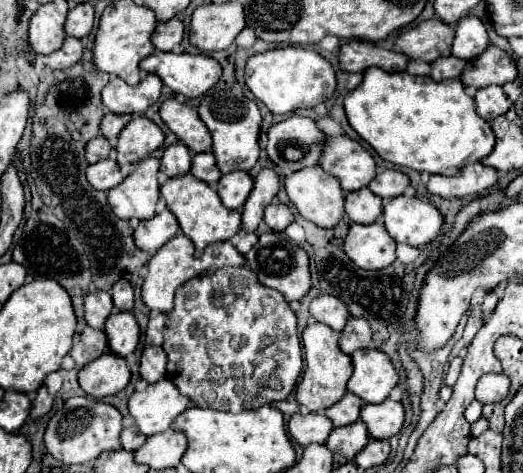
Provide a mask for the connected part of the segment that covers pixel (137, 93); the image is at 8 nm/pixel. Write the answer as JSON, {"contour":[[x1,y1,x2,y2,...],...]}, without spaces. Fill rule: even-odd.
{"contour":[[147,75,139,85,127,85,123,79,113,77,109,85,103,89,103,105,121,115,145,113,147,107,157,103,161,95,163,81,155,75]]}

